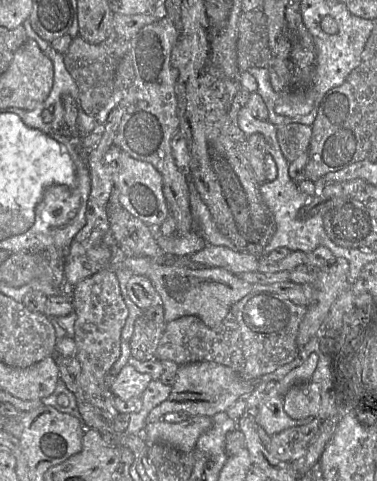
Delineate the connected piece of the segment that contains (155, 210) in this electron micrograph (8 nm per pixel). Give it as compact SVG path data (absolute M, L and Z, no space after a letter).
M120 148L118 150L118 175L115 189L121 206L143 223L158 228L170 215L161 172L152 163L136 159Z

